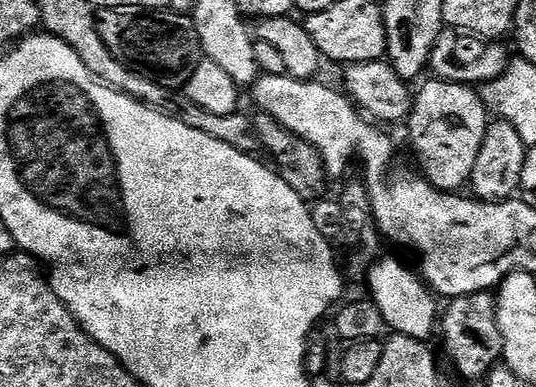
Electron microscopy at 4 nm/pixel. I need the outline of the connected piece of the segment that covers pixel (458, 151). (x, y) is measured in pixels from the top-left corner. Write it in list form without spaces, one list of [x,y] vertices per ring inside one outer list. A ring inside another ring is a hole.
[[[436,77],[430,80],[430,83],[422,82],[422,87],[418,91],[416,88],[412,96],[407,116],[409,139],[425,178],[440,191],[457,193],[473,178],[475,157],[479,157],[479,145],[483,145],[491,115],[485,110],[480,94],[470,84],[452,83]]]

